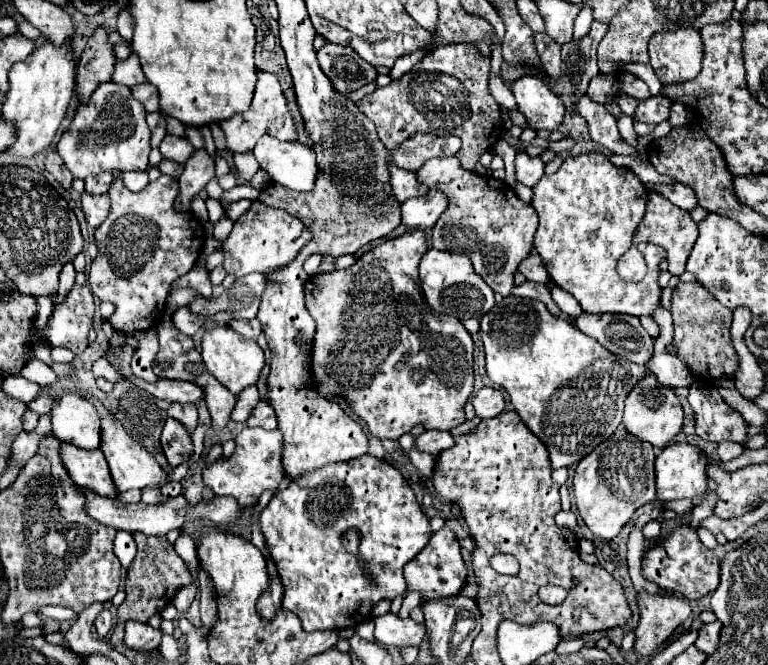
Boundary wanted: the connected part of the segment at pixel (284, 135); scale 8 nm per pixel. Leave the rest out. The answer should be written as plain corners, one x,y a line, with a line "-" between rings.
257,72
257,86
255,86
255,96
251,102
251,108
243,114
235,114
231,120
225,120
219,124
227,136
227,146
233,152
251,152
255,146
257,138
263,134
271,134
279,140
289,140
289,142
299,142
295,122
291,116
291,110
287,106
287,98
283,94
283,88
279,86
279,80
273,72

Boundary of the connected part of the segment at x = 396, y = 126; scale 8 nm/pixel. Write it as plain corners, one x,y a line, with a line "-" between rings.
447,44
431,50
411,72
393,80
385,88
357,102
359,110
377,126
379,138
387,150
395,150
415,132
435,132
435,136
459,136
463,146
455,154
463,168
475,170
479,156
501,140
505,128
499,116
499,104
489,88
489,58
481,56
471,44

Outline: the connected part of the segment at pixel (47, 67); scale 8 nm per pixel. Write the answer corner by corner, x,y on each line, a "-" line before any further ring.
45,42
35,48
27,60
17,62
9,72
9,92
5,96
1,118
15,126
15,142
5,150
7,154
19,158
33,158
37,152
45,150
65,118
75,84
75,62
69,44
53,46

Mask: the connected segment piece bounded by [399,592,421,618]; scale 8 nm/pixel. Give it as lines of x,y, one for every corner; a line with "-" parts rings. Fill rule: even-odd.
411,592
411,594
403,600
403,606
401,606
401,610
399,610
399,616
401,616
401,618
407,618
409,612
411,612
415,606
419,606
419,604
421,604
421,596
419,596
417,592

